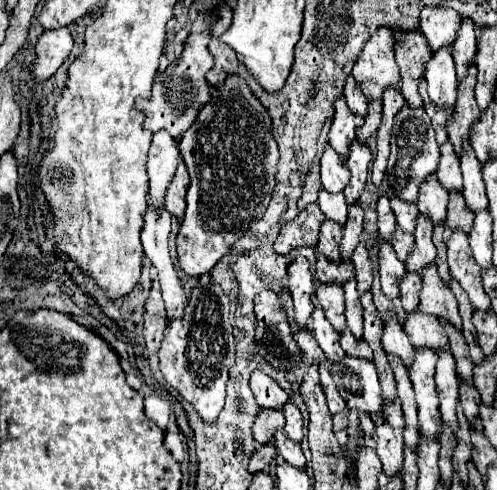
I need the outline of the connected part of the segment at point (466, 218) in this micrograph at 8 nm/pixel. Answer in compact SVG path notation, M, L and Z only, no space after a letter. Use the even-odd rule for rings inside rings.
M450 191L450 203L448 203L448 215L444 221L446 227L446 237L454 231L454 229L464 229L468 233L468 229L472 229L472 221L474 221L474 213L468 213L466 201L462 197L460 191Z

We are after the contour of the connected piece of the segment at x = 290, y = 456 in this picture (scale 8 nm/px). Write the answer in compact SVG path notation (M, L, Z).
M278 429L278 431L274 433L274 445L276 445L276 449L280 451L280 455L282 455L290 465L294 465L294 467L306 467L306 459L304 459L304 453L302 453L302 449L300 449L300 443L288 439L282 429Z

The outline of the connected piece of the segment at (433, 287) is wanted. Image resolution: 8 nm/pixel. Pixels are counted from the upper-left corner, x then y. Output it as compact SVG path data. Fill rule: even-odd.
M428 265L422 271L422 289L420 289L420 305L422 313L430 313L436 317L446 317L456 329L462 329L462 321L458 315L456 297L448 285L438 275L436 265Z

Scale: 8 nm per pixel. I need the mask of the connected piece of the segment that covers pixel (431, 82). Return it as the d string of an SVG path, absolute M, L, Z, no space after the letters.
M450 47L438 49L430 57L430 61L426 63L424 77L428 81L428 95L430 95L430 99L436 105L442 105L442 107L454 107L456 93L458 93L456 91L458 79L456 79Z

